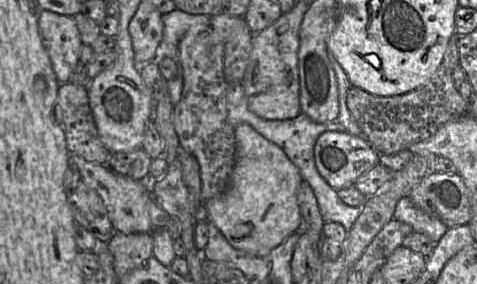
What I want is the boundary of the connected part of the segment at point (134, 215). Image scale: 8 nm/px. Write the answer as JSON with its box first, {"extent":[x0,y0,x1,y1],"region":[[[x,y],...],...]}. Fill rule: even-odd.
{"extent":[71,155,154,234],"region":[[[78,155],[71,156],[77,165],[83,183],[97,192],[108,211],[115,232],[123,234],[152,233],[154,227],[150,218],[150,207],[153,199],[153,178],[139,182],[112,171],[107,165],[88,162]]]}

